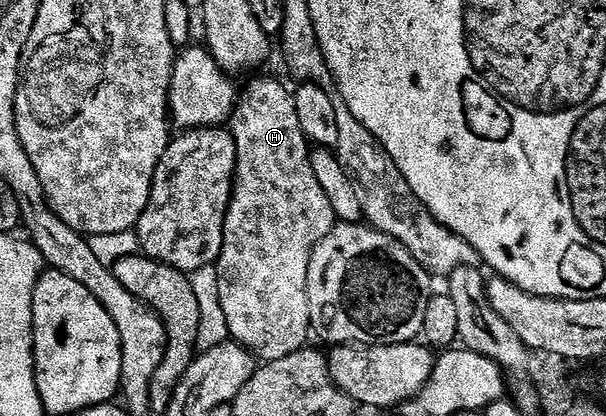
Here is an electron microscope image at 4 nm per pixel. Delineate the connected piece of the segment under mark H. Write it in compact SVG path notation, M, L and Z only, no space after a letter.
M265 76L262 80L253 80L240 93L237 107L233 109L231 117L231 131L237 147L237 173L233 175L233 197L227 210L227 218L223 226L223 250L215 265L219 274L219 303L223 305L223 314L227 318L227 330L236 343L241 344L257 357L258 361L268 362L287 358L287 354L295 354L300 348L306 347L310 339L309 327L309 295L307 294L307 274L311 266L313 251L331 234L331 230L338 223L335 210L331 210L331 202L327 194L323 194L323 186L319 186L319 178L315 178L315 170L311 166L311 145L305 139L303 126L299 126L299 110L295 110L293 92L285 89L277 80Z

